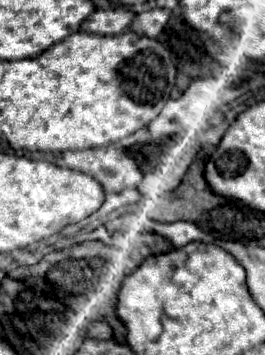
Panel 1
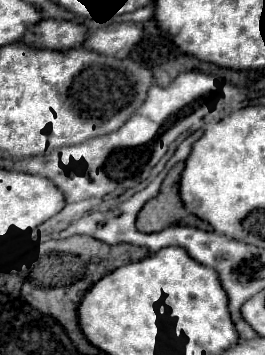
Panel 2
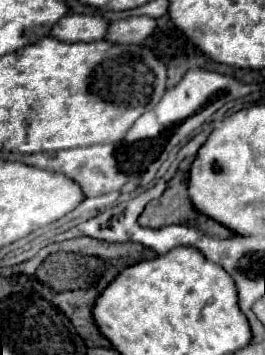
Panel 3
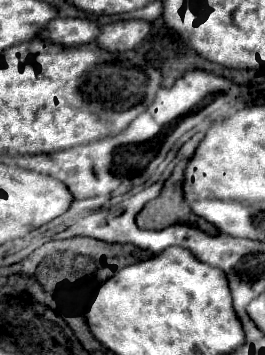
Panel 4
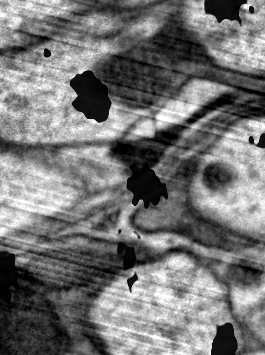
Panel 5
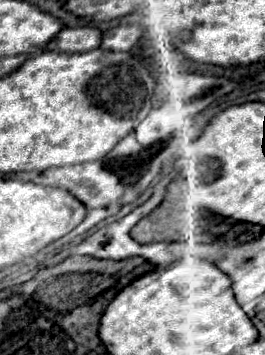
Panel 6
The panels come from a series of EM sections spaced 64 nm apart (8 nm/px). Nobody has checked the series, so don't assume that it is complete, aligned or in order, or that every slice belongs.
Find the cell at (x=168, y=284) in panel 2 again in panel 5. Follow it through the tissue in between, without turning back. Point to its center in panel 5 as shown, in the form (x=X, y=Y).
(x=169, y=319)

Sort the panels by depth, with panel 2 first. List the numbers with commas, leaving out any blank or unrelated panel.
2, 4, 3, 5, 6, 1

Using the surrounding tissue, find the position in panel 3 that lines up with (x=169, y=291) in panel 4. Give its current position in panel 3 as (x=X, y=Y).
(x=169, y=291)

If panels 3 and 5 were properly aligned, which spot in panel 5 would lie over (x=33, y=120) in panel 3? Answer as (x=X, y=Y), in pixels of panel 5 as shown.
(x=31, y=115)

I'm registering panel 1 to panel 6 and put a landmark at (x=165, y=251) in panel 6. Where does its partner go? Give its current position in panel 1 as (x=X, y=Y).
(x=179, y=232)

